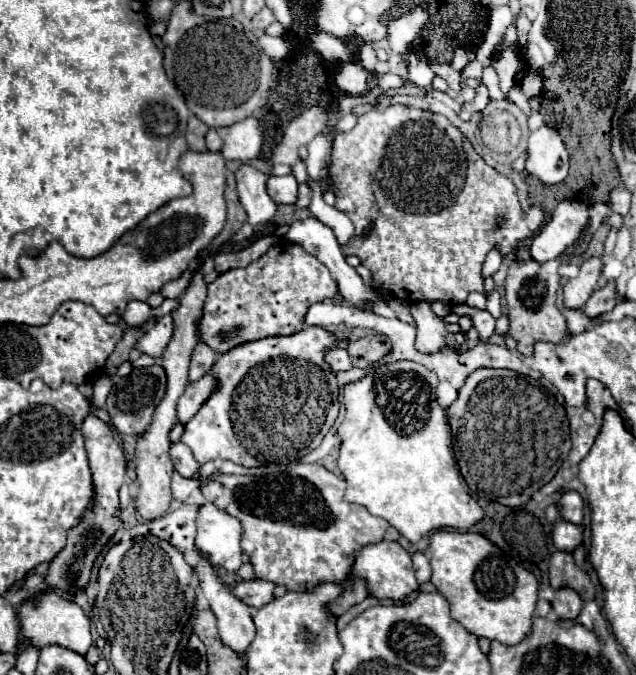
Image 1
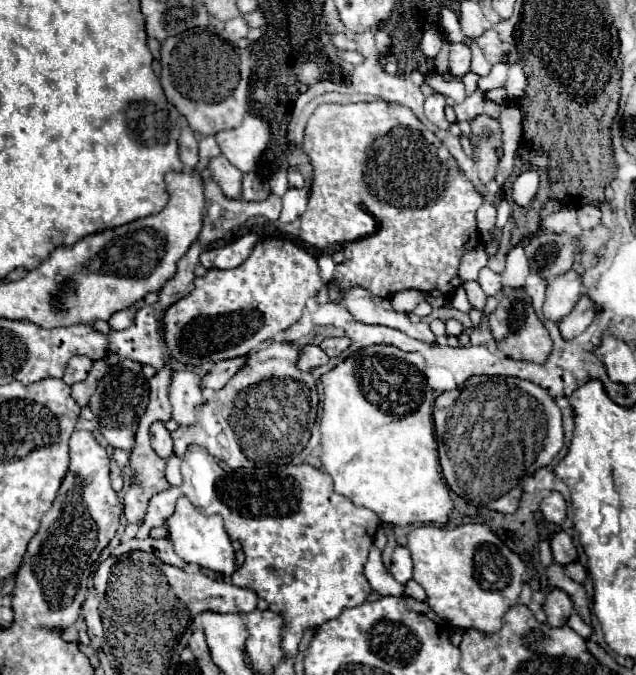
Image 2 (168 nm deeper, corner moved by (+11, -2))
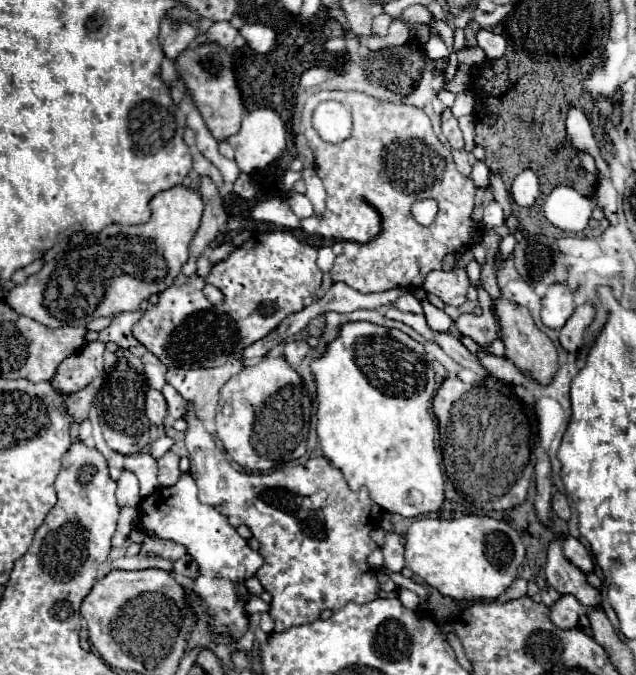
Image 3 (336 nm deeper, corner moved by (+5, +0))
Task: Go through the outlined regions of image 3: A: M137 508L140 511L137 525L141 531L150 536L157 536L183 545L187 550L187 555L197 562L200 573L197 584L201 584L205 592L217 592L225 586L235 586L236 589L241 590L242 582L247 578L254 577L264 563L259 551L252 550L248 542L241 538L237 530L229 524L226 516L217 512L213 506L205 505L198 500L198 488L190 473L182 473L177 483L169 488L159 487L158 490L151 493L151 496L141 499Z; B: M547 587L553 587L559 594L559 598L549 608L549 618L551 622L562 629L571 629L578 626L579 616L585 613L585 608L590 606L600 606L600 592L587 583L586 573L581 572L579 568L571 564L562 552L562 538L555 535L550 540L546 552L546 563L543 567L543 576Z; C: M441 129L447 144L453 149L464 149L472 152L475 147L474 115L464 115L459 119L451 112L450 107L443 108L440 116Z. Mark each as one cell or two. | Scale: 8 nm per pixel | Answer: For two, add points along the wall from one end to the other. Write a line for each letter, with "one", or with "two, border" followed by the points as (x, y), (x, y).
A: one
B: two, border (561, 595), (569, 593), (585, 607)
C: two, border (458, 119), (457, 122), (464, 148)

